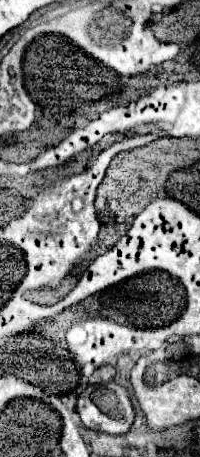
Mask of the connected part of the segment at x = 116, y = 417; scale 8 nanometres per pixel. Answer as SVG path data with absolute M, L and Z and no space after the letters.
M116 382L86 386L78 396L76 412L86 428L106 434L126 434L136 416L128 390Z

